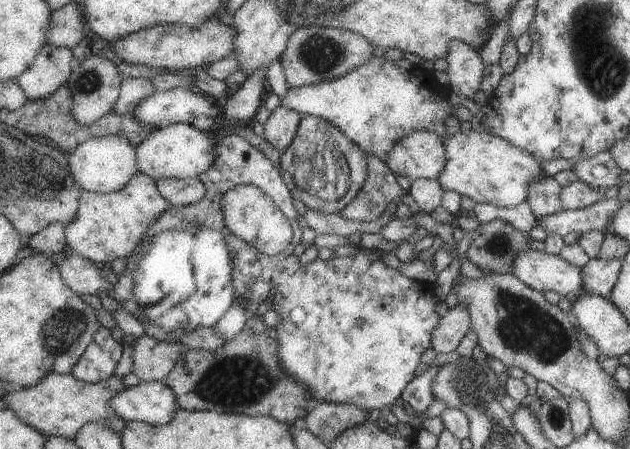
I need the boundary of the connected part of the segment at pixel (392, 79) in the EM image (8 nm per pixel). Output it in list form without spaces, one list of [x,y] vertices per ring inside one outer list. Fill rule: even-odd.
[[[373,57],[367,64],[361,65],[335,80],[299,88],[290,87],[280,100],[280,105],[295,109],[303,116],[318,116],[333,122],[367,154],[374,154],[386,162],[387,154],[391,152],[391,149],[394,149],[402,138],[413,131],[428,130],[441,135],[446,133],[446,119],[450,115],[454,116],[455,113],[455,107],[448,105],[446,100],[449,94],[449,89],[436,91],[432,72],[426,71],[421,65],[412,64],[405,59],[391,61],[384,57]]]

